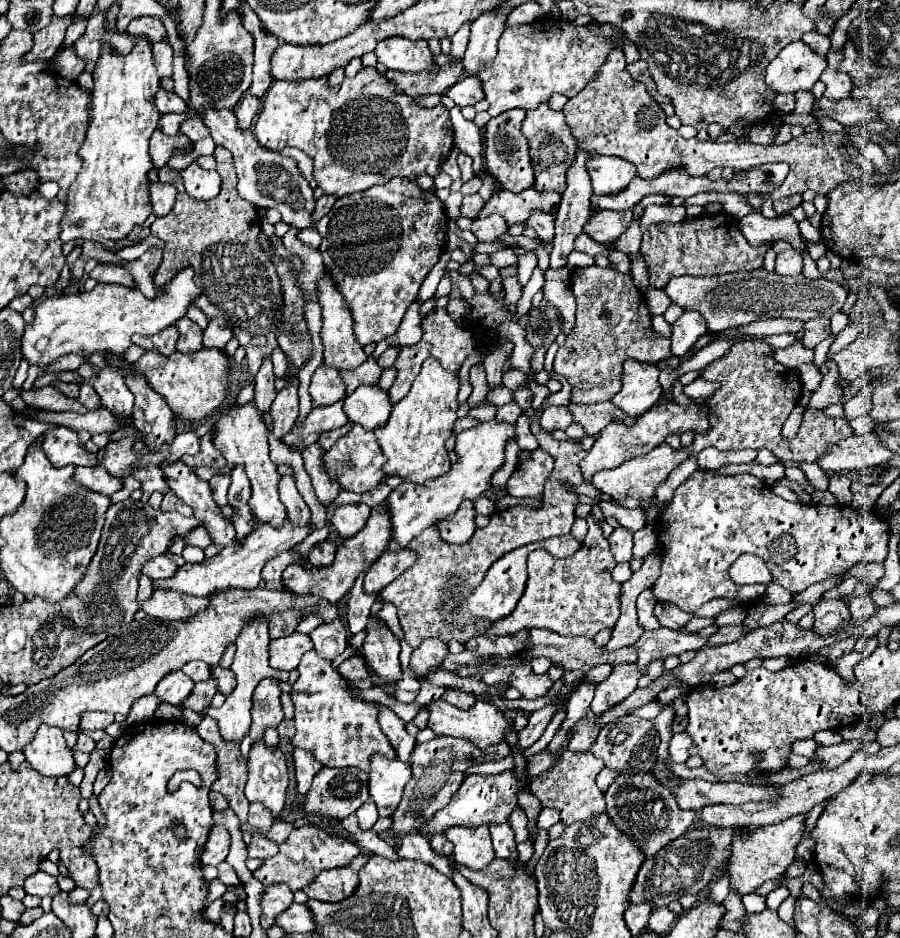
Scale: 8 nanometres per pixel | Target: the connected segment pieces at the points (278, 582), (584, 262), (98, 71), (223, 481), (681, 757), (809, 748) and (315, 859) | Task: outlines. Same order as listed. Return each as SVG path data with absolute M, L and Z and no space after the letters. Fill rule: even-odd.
M286 551L286 553L280 553L278 557L270 559L264 565L264 569L262 569L262 577L264 577L266 589L284 589L284 585L282 585L282 571L288 565L294 565L294 563L298 563L302 567L310 567L308 557L300 555L298 551Z
M574 250L567 257L567 266L570 267L570 269L590 266L593 264L595 264L593 257L584 252Z
M138 41L128 55L114 55L114 51L104 45L102 57L96 63L94 69L94 93L92 93L92 121L86 133L86 141L80 149L82 157L82 169L78 177L74 179L74 185L68 189L66 199L66 213L62 219L62 233L60 239L72 241L72 239L90 239L110 253L118 253L120 247L116 247L116 241L126 239L134 225L144 225L146 217L152 213L150 207L150 193L148 193L148 177L146 173L152 169L152 159L148 155L148 141L152 133L158 129L160 113L154 109L154 93L160 89L160 77L154 69L150 45L146 41Z
M216 475L216 477L210 479L210 487L212 487L214 503L224 507L226 505L226 493L228 493L228 487L230 487L230 477L228 475Z
M680 733L678 737L672 737L670 747L668 747L672 761L684 763L684 761L690 757L690 755L688 755L690 745L692 745L692 741L690 741L690 735L688 735L688 733Z
M804 739L804 741L796 741L794 743L794 747L792 747L792 751L796 753L796 755L804 755L804 757L812 757L814 755L814 749L816 749L818 745L816 745L816 741L814 739Z
M306 825L306 827L294 829L290 833L290 837L280 845L280 851L274 857L262 861L262 865L254 871L254 877L262 885L286 883L292 891L298 891L298 889L308 887L310 883L314 883L318 873L322 873L326 869L334 869L334 867L346 867L360 853L362 851L348 837L336 837L336 835L326 833L320 827Z

